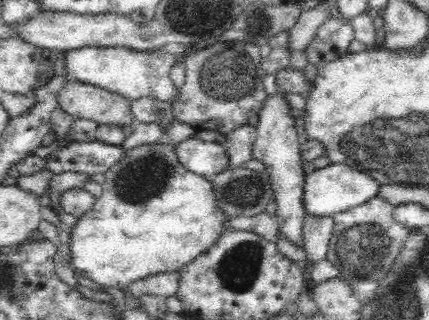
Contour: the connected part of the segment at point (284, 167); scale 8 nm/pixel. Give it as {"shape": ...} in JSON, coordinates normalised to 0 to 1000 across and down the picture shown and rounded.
{"shape":[[[662,291],[625,297],[611,338],[604,344],[599,381],[599,431],[590,456],[590,494],[618,513],[618,538],[625,544],[634,606],[646,638],[646,672],[641,684],[648,719],[685,766],[702,772],[704,763],[704,703],[711,666],[704,609],[713,581],[713,541],[706,534],[709,506],[702,500],[699,453],[702,438],[690,409],[688,372],[697,353],[667,322]]]}

